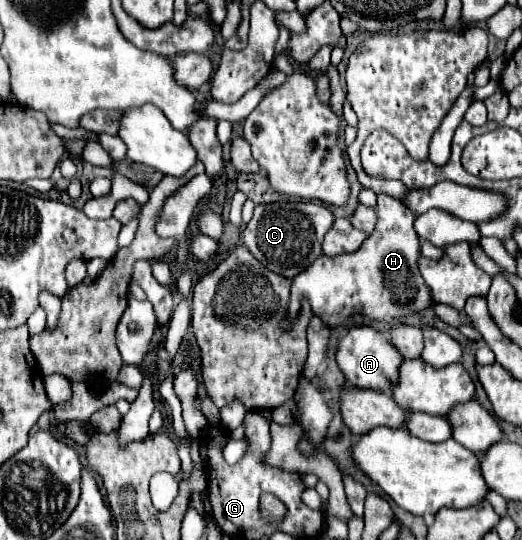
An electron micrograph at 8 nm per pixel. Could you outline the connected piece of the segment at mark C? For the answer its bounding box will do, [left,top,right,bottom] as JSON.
[241,200,333,278]

